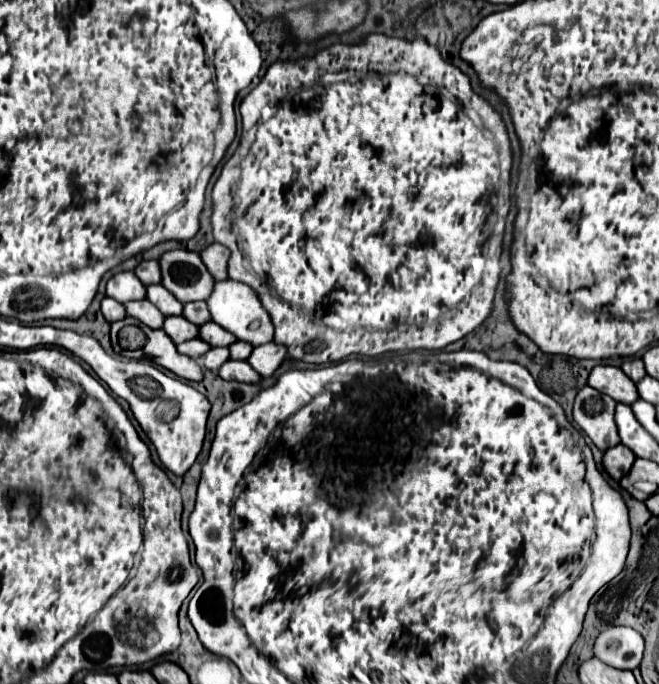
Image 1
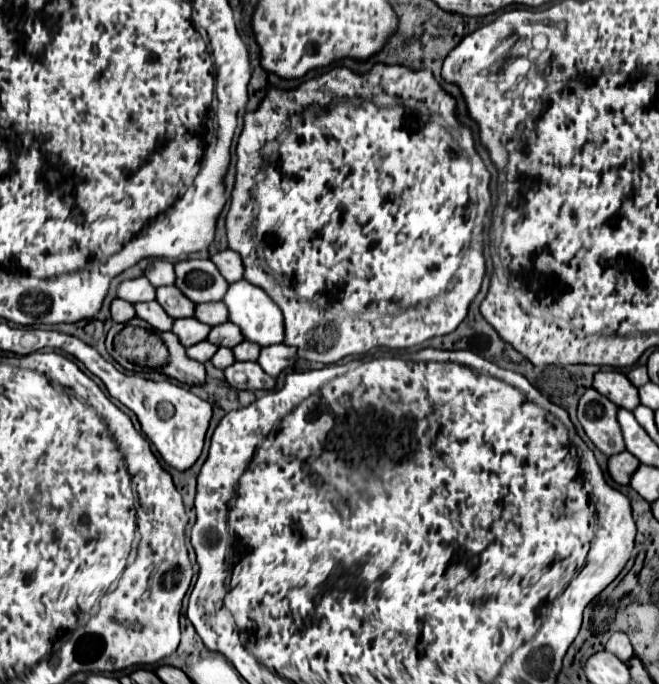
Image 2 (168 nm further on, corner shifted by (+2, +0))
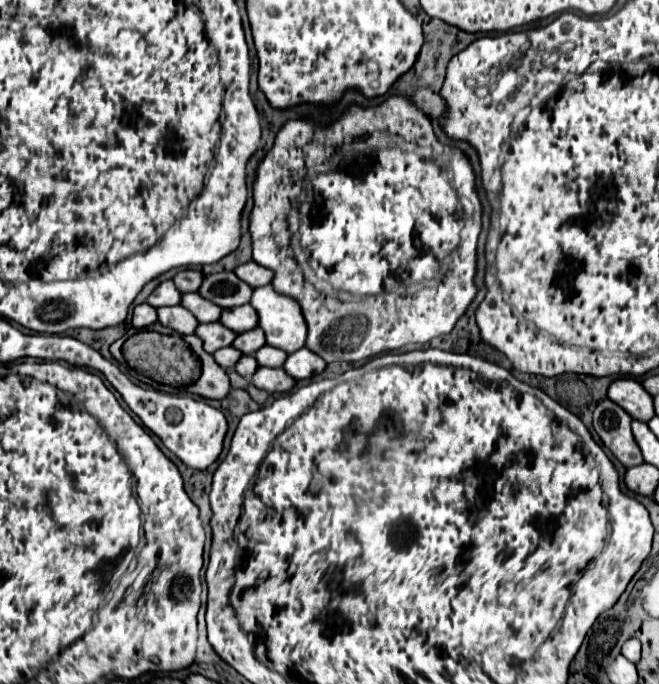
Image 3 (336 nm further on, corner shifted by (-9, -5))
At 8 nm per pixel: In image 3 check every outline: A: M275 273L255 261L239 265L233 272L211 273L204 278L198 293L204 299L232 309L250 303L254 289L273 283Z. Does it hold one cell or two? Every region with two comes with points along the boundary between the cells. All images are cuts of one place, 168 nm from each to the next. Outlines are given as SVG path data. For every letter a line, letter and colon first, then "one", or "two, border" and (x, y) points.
A: two, border (233, 272), (244, 281), (255, 288)

